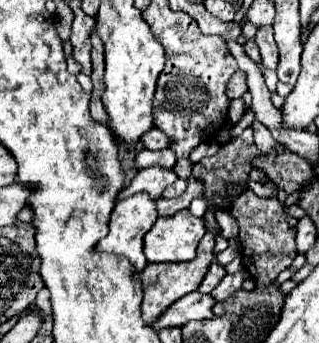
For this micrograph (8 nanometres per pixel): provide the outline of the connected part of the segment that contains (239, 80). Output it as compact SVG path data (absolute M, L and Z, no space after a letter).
M238 71L238 73L230 79L230 83L228 83L228 97L230 97L230 99L236 99L236 97L242 97L246 91L248 91L246 73L244 73L244 71Z

